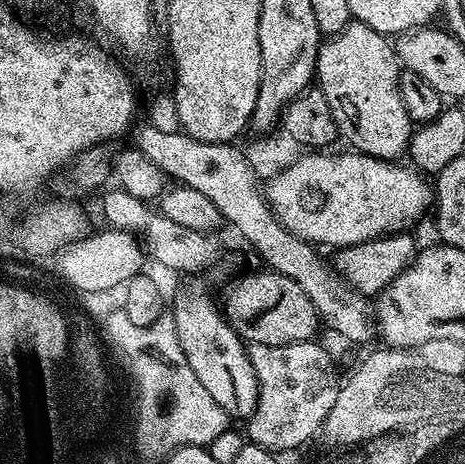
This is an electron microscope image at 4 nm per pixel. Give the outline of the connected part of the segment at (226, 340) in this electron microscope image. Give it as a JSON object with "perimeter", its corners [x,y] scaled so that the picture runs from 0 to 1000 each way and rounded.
{"perimeter":[[[389,636],[370,664],[385,737],[402,778],[437,825],[439,836],[503,905],[533,905],[551,881],[553,817],[529,741],[484,685],[477,664],[441,636]]]}

